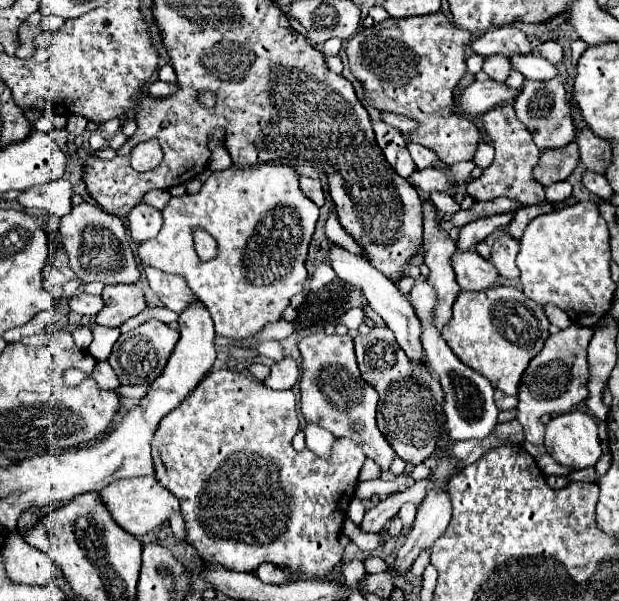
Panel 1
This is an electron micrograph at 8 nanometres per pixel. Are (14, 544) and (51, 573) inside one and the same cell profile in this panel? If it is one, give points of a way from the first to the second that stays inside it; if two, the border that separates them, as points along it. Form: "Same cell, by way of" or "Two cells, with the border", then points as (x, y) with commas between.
Same cell, by way of (38, 573)

